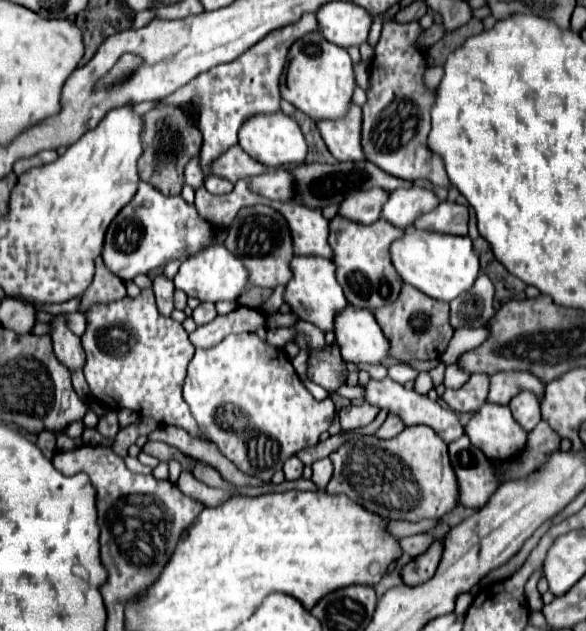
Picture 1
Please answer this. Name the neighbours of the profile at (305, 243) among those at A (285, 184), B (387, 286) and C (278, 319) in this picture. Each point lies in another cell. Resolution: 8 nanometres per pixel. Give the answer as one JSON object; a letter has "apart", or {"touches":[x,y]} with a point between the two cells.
{"A":{"touches":[280,201]},"B":{"touches":[328,242]},"C":"apart"}

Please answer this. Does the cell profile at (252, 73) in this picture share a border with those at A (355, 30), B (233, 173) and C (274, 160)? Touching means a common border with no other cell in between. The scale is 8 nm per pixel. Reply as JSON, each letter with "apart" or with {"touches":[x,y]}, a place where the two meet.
{"A":{"touches":[317,21]},"B":{"touches":[219,155]},"C":{"touches":[251,117]}}

